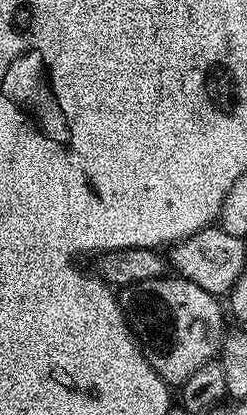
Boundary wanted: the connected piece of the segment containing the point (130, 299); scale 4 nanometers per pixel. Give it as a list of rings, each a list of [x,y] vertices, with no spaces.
[[[164,275],[152,281],[136,281],[135,284],[126,286],[118,294],[117,300],[135,340],[147,356],[147,362],[168,386],[183,386],[189,375],[197,371],[197,367],[201,367],[206,361],[216,360],[217,354],[222,350],[225,328],[223,329],[223,313],[219,310],[220,298],[197,287],[197,283],[186,281],[178,275]]]

